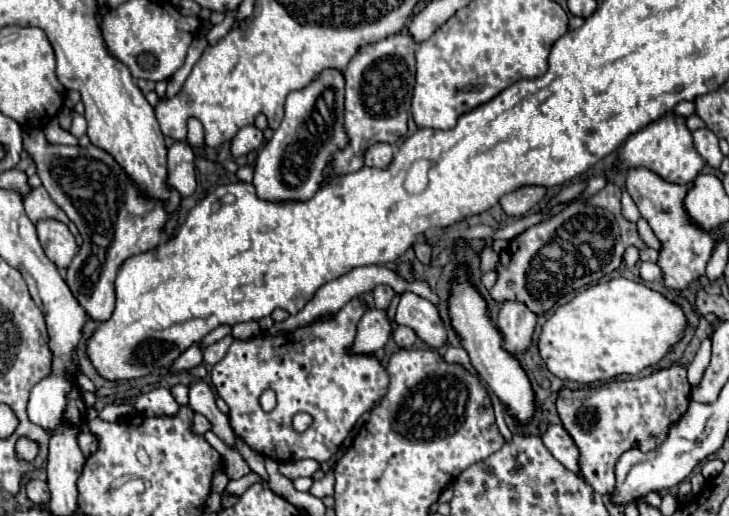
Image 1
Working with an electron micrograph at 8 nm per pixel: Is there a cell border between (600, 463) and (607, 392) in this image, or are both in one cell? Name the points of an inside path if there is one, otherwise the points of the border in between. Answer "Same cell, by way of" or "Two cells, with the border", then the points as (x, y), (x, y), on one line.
Same cell, by way of (598, 459), (600, 448)

